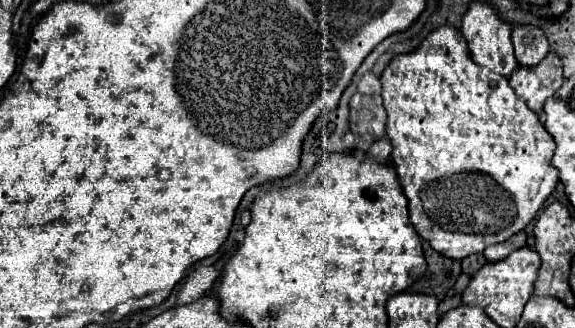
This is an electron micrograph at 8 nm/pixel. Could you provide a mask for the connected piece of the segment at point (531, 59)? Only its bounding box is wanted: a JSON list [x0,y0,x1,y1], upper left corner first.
[511,24,549,66]

